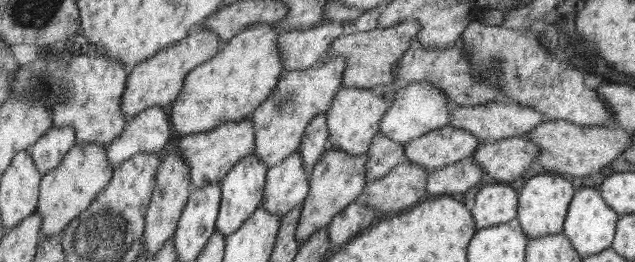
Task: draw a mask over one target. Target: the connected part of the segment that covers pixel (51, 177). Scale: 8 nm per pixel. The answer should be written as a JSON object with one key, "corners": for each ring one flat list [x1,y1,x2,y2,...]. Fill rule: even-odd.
{"corners":[[76,143,61,160,60,166,46,173,42,179,41,199,36,210,44,221,42,240,62,234,93,203,97,195,109,186,116,168,109,161,108,146,109,144,104,146,96,143]]}

